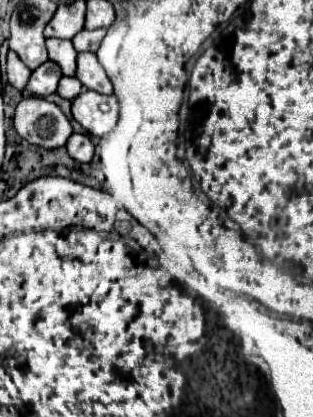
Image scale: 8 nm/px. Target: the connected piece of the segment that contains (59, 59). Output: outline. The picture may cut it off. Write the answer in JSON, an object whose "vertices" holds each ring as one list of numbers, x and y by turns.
{"vertices":[[48,38,46,40,46,48,48,48,48,58,54,60,56,64,60,64,60,68,62,68,62,72,66,76,74,76,76,74,76,56,78,56,78,52,74,50,70,40]]}

